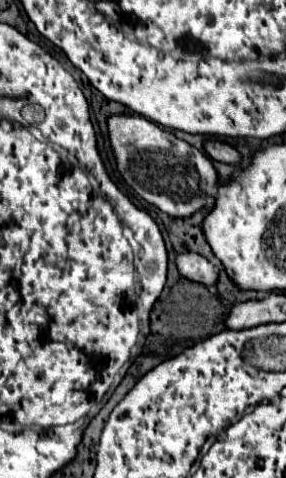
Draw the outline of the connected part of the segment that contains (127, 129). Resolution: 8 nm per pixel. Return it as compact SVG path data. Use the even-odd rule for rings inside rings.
M111 115L107 119L107 129L117 171L141 199L171 217L189 217L203 207L213 207L219 181L215 167L203 151L141 115Z

